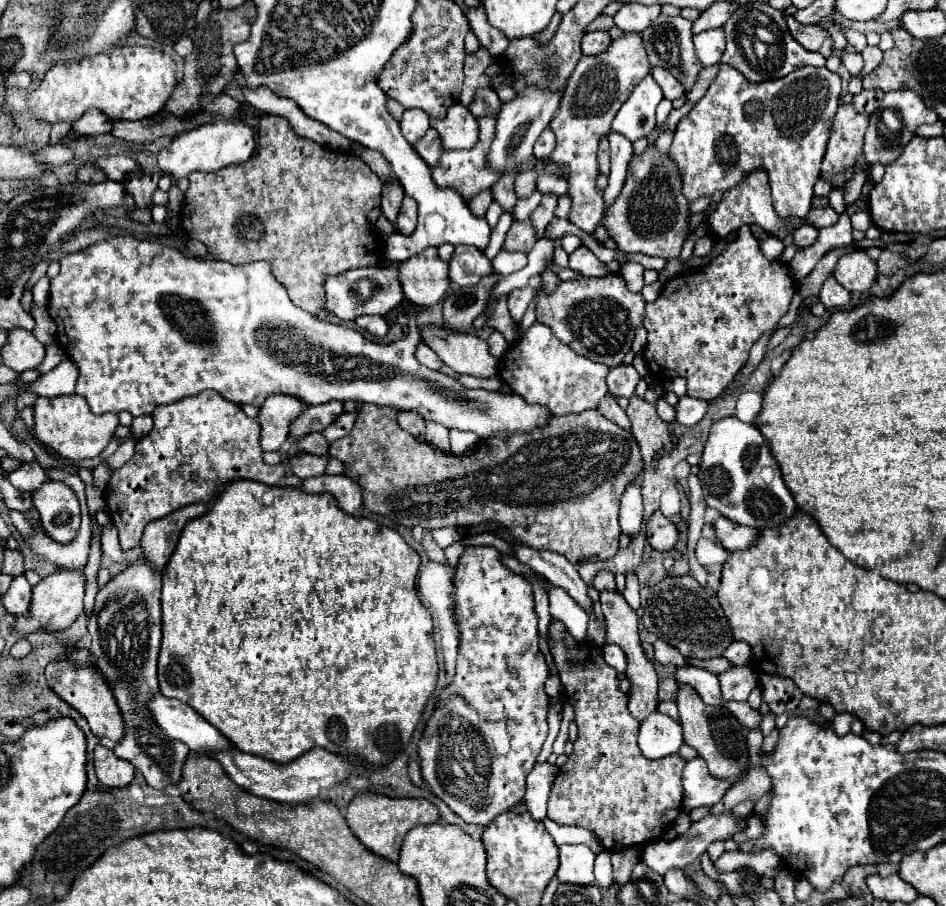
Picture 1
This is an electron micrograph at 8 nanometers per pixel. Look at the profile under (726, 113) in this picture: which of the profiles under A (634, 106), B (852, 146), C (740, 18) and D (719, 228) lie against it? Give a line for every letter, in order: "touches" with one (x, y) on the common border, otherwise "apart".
A: apart
B: touches (827, 139)
C: touches (749, 80)
D: touches (769, 189)

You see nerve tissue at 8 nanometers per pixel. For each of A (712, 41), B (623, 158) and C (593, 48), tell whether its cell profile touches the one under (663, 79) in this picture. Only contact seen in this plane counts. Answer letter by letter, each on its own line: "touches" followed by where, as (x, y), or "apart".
A: apart
B: apart
C: apart

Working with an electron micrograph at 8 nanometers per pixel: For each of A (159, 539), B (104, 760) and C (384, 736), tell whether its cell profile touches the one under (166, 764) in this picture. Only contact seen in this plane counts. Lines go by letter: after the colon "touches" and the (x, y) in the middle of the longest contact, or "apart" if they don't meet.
A: touches (151, 564)
B: touches (125, 760)
C: touches (161, 631)

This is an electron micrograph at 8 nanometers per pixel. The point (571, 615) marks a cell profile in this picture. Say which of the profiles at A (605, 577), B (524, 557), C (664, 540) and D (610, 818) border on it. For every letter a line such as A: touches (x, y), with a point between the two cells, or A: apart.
A: apart
B: touches (566, 592)
C: apart
D: touches (575, 638)

